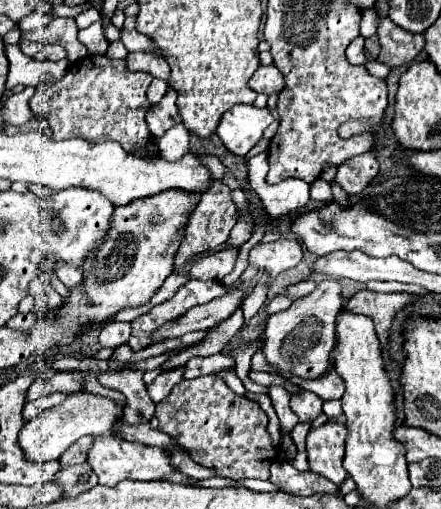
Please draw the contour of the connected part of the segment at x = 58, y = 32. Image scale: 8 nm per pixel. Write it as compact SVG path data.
M53 18L53 22L43 30L33 30L21 36L19 44L39 42L39 44L61 44L67 50L67 60L77 62L87 56L87 48L77 40L77 26L73 18Z

